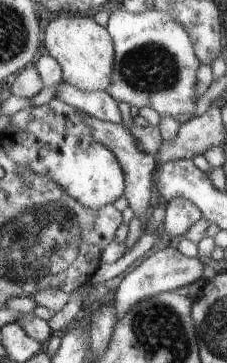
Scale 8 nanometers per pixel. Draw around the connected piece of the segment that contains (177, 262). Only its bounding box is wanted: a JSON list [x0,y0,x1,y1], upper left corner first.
[115,245,207,321]

